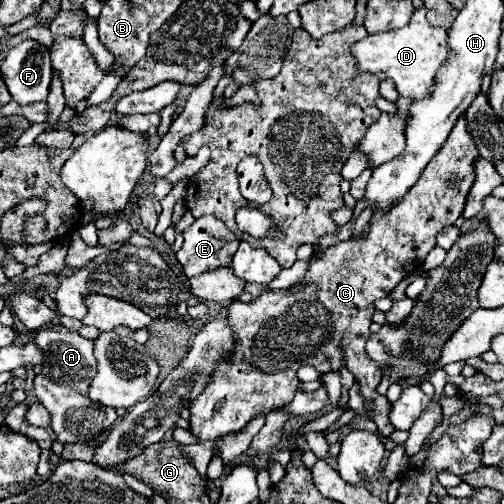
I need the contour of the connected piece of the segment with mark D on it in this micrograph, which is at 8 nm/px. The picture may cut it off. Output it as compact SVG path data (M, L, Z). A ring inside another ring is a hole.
M420 7L414 11L408 25L368 35L366 39L352 45L352 55L358 59L360 71L370 71L378 79L392 79L402 97L422 99L426 95L432 95L432 87L436 85L436 73L442 69L442 65L450 55L446 39L448 29L432 27L426 21L424 7Z

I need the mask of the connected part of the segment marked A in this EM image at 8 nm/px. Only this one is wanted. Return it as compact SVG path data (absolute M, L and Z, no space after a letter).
M52 323L50 327L42 327L40 331L34 333L32 341L40 347L44 353L48 365L44 365L44 373L56 381L56 383L66 383L68 387L80 391L82 395L88 391L88 383L96 375L96 359L92 355L92 341L80 337L78 333L68 331L64 325Z

